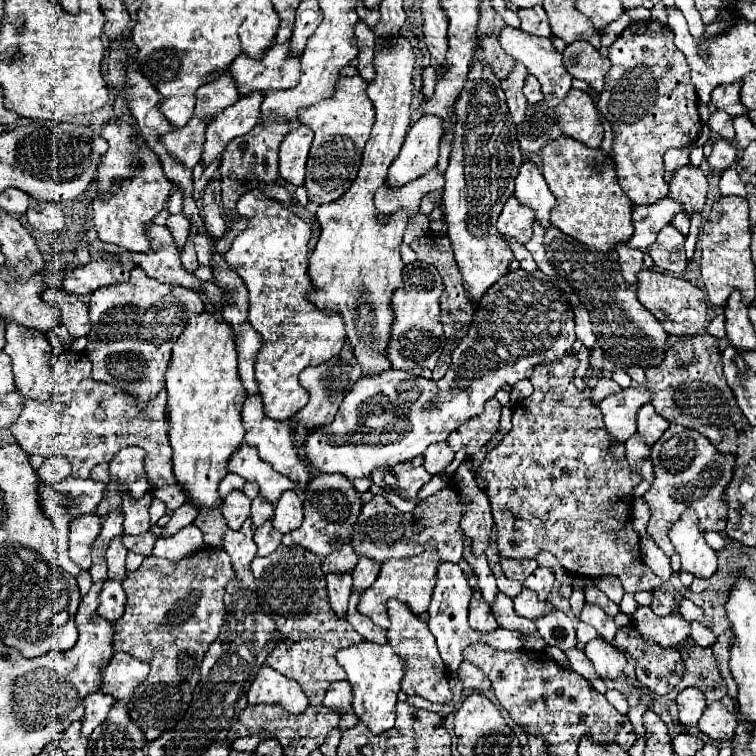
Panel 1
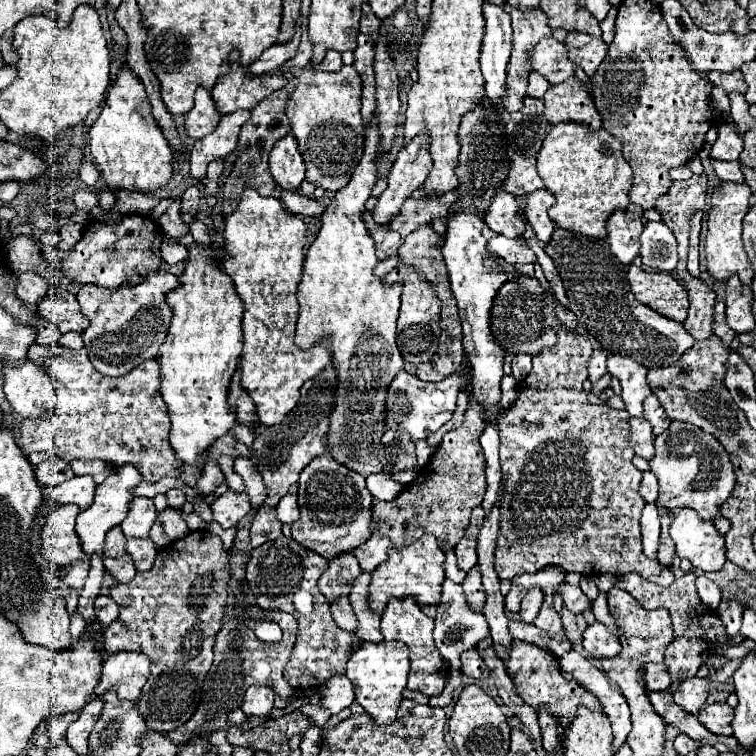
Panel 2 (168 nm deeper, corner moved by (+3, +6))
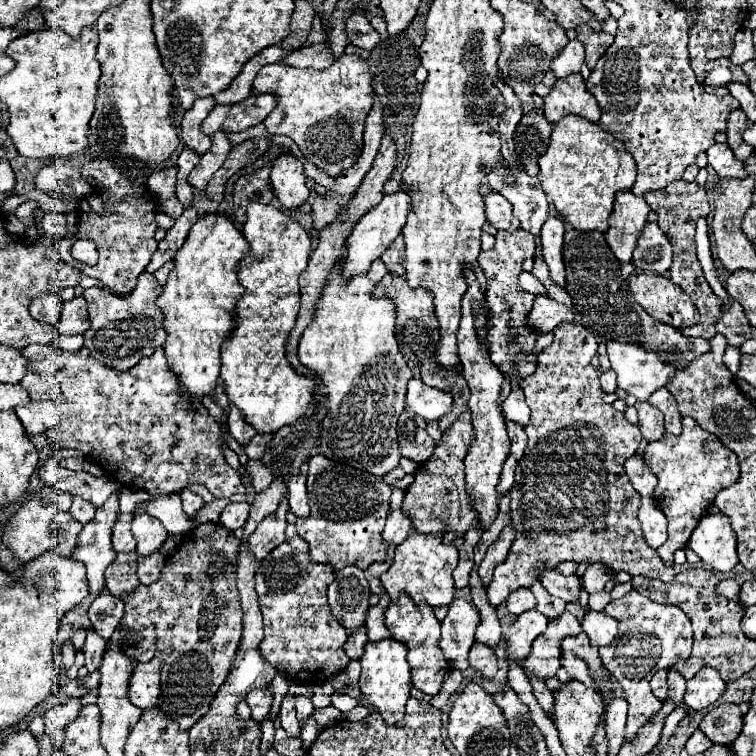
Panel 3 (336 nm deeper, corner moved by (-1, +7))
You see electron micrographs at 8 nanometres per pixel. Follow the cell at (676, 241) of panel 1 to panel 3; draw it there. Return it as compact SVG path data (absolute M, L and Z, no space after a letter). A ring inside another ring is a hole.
M646 223L634 249L634 265L644 271L666 273L672 265L672 245L658 223Z

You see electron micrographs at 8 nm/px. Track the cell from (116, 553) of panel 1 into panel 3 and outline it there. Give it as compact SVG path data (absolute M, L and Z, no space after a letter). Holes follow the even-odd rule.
M120 513L118 521L114 525L112 547L116 553L130 553L136 549L136 541L130 533L130 521L132 521L132 513Z

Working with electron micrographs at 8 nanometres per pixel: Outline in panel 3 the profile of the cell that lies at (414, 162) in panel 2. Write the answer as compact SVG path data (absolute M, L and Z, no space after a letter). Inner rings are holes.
M402 183L400 185L400 191L390 193L390 195L384 195L382 201L376 207L372 207L356 223L352 235L346 239L346 249L348 249L348 253L346 253L346 265L344 265L344 277L346 279L348 277L354 277L358 273L366 273L368 267L370 267L370 263L374 259L378 259L384 253L384 249L400 235L402 227L406 225L406 217L408 217L410 209L412 209L410 203L412 203L412 197L408 193L408 187Z

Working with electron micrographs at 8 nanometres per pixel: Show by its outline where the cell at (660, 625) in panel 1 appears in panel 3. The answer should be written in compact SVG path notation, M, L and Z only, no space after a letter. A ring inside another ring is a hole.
M630 591L624 597L610 601L604 609L606 615L614 617L620 627L618 635L610 647L600 649L600 657L604 667L610 671L612 677L622 685L626 699L628 699L628 725L626 725L626 741L632 741L640 727L644 727L652 717L662 709L662 701L652 695L650 679L656 671L668 669L678 659L688 659L692 649L692 627L690 619L682 613L680 607L674 605L660 605L652 599L640 595L638 591Z

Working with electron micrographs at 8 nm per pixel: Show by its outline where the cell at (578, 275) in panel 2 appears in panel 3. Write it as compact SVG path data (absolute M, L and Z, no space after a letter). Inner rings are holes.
M570 229L564 235L564 265L566 265L566 289L574 303L574 321L584 325L598 343L608 341L620 341L620 343L634 343L648 351L654 351L662 361L668 361L672 367L682 369L692 359L700 357L710 349L706 339L696 337L684 337L680 329L666 325L662 321L656 321L650 317L632 297L632 291L628 289L628 281L622 277L620 261L610 251L604 233L592 231L576 231Z

